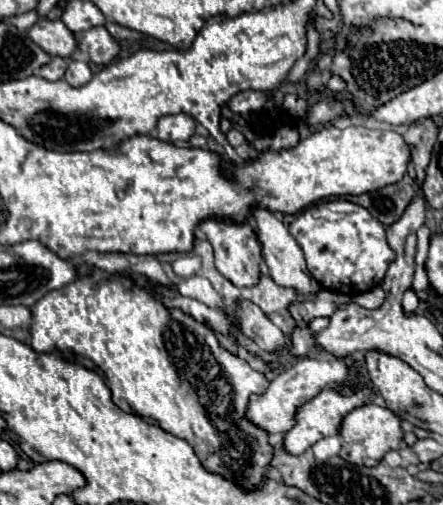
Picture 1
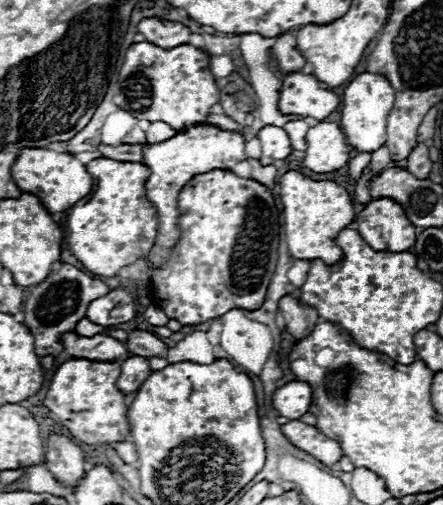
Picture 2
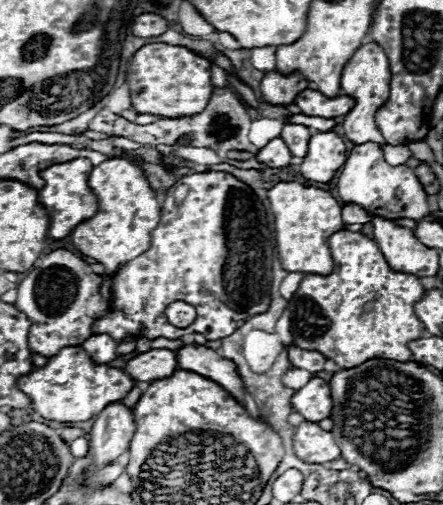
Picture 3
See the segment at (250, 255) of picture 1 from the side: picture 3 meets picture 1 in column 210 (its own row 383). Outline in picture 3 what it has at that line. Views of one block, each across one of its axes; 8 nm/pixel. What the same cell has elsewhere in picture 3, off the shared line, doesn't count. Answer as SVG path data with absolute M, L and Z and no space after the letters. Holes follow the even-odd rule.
M188 344L180 348L178 352L178 368L196 372L200 376L206 376L214 382L218 382L224 390L228 390L238 402L244 404L244 382L236 370L236 364L228 358L218 356L214 350L198 344Z

